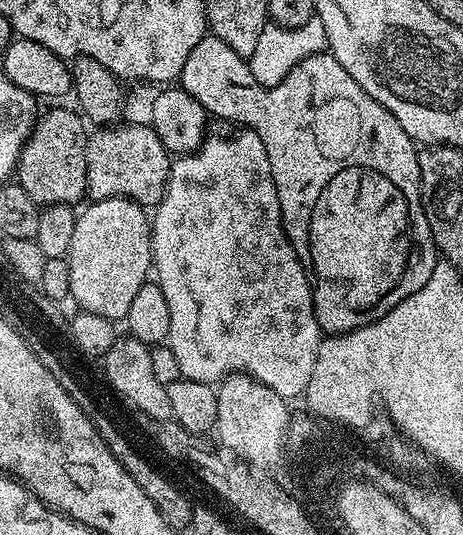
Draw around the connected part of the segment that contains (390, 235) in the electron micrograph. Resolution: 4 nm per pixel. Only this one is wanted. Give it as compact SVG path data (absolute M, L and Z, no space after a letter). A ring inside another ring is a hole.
M207 35L200 39L200 43L196 43L196 47L192 47L192 55L188 55L184 63L180 88L200 103L207 114L232 121L238 127L253 129L256 135L260 135L260 143L264 143L264 151L268 151L268 163L272 167L272 179L276 183L276 195L280 199L282 226L310 281L310 289L314 292L314 314L323 334L350 333L364 327L392 311L396 303L420 291L420 287L428 283L432 271L440 263L440 254L434 248L432 231L428 227L428 219L422 206L419 146L406 134L404 127L400 127L398 120L383 105L376 103L376 99L372 99L372 95L368 95L368 91L364 91L364 87L360 87L360 83L356 83L356 79L352 79L352 75L348 75L348 71L344 71L344 67L340 67L340 63L336 63L329 52L304 58L299 65L292 67L292 71L288 71L288 75L280 83L276 83L276 87L265 89L263 85L256 83L256 79L252 79L247 58L236 55L236 51L232 51L232 47L224 43L224 39Z

